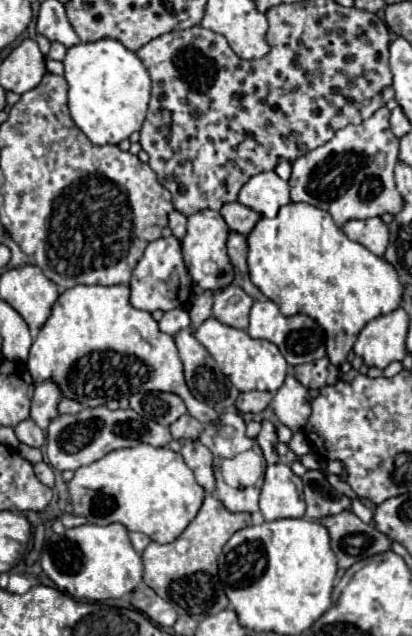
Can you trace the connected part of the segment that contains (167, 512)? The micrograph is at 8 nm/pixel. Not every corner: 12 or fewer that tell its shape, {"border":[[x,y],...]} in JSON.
{"border":[[111,451],[69,481],[75,515],[157,543],[203,487],[179,453]]}

